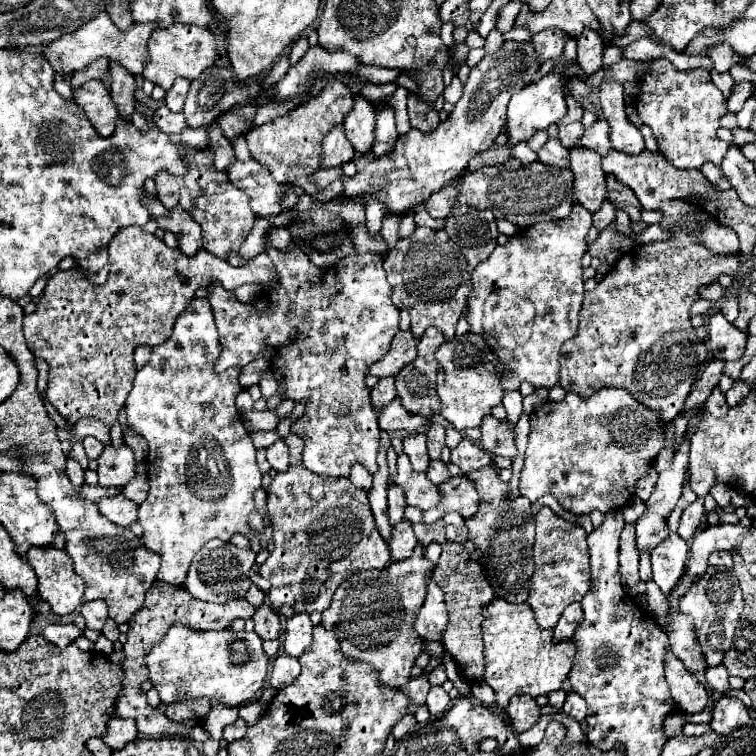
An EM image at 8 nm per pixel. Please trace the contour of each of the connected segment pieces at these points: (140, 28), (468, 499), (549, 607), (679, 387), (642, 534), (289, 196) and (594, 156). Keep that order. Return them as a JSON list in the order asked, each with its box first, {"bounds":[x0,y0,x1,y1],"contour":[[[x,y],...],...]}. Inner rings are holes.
[{"bounds":[43,12,157,74],"contour":[[[101,12],[91,22],[77,28],[75,32],[69,32],[69,34],[49,42],[43,50],[43,56],[45,56],[45,60],[49,60],[49,64],[53,66],[55,72],[75,72],[75,70],[81,70],[87,64],[91,64],[95,58],[105,56],[105,58],[121,64],[129,74],[141,74],[145,68],[145,60],[147,60],[147,40],[155,28],[157,28],[155,24],[131,24],[125,32],[121,32],[111,22],[109,14]]]},{"bounds":[423,476,479,524],"contour":[[[467,476],[449,478],[439,486],[441,492],[441,504],[437,508],[431,508],[429,512],[423,512],[423,524],[433,524],[437,518],[445,516],[447,512],[455,510],[463,518],[469,518],[477,512],[479,496],[475,484]]]},{"bounds":[527,506,591,628],"contour":[[[547,506],[541,508],[535,520],[537,520],[537,542],[533,546],[535,572],[531,578],[531,592],[527,604],[533,608],[537,624],[541,628],[555,628],[567,604],[581,602],[585,592],[589,592],[591,588],[587,534],[577,524],[559,518]]]},{"bounds":[559,200,741,424],"contour":[[[665,200],[661,202],[659,210],[663,212],[659,226],[671,234],[671,240],[649,242],[645,246],[633,246],[629,252],[623,252],[609,274],[595,286],[595,290],[585,292],[583,308],[579,312],[579,332],[561,346],[559,384],[563,390],[575,392],[579,396],[591,396],[605,386],[625,388],[637,402],[653,410],[661,410],[663,424],[667,424],[681,412],[685,398],[697,380],[699,368],[707,362],[709,356],[703,340],[691,324],[691,306],[699,298],[699,288],[717,282],[723,274],[739,276],[741,260],[739,254],[717,254],[705,248],[695,236],[687,234],[687,230],[679,226],[683,218],[701,212],[701,208],[689,204],[689,200]]]},{"bounds":[637,438,689,552],"contour":[[[683,438],[679,452],[675,452],[673,466],[659,474],[655,492],[647,500],[647,510],[637,520],[637,550],[639,552],[651,550],[661,540],[667,538],[667,534],[669,534],[667,518],[673,512],[673,508],[681,496],[687,460],[689,460],[689,444]]]},{"bounds":[227,158,299,218],"contour":[[[249,158],[245,162],[235,160],[227,166],[229,180],[249,194],[251,210],[257,218],[267,218],[271,214],[281,214],[297,206],[299,196],[293,192],[291,184],[279,184],[273,180],[269,168]]]},{"bounds":[571,148,607,212],"contour":[[[573,148],[571,172],[577,202],[589,212],[597,212],[607,200],[605,174],[601,172],[601,156],[587,148]]]}]

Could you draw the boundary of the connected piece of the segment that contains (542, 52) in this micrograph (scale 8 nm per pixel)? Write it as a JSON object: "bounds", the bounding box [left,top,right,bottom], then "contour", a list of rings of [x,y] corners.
{"bounds":[533,28,567,62],"contour":[[[545,28],[533,36],[535,50],[539,54],[541,62],[547,62],[551,58],[557,58],[563,54],[563,46],[567,40],[567,32],[559,28]]]}

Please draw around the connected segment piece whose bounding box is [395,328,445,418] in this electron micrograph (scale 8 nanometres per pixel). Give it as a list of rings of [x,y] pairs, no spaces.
[[[429,328],[421,338],[417,338],[419,356],[413,364],[407,364],[397,376],[397,396],[401,404],[419,416],[435,416],[439,402],[435,394],[437,360],[435,350],[445,342],[445,336],[437,328]]]

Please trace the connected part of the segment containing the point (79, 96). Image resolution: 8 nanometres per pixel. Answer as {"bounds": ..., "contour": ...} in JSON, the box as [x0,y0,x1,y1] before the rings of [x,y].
{"bounds":[73,80,119,136],"contour":[[[89,80],[81,88],[73,90],[73,102],[81,106],[87,120],[101,136],[111,136],[115,130],[115,118],[119,116],[109,88],[103,80]]]}

